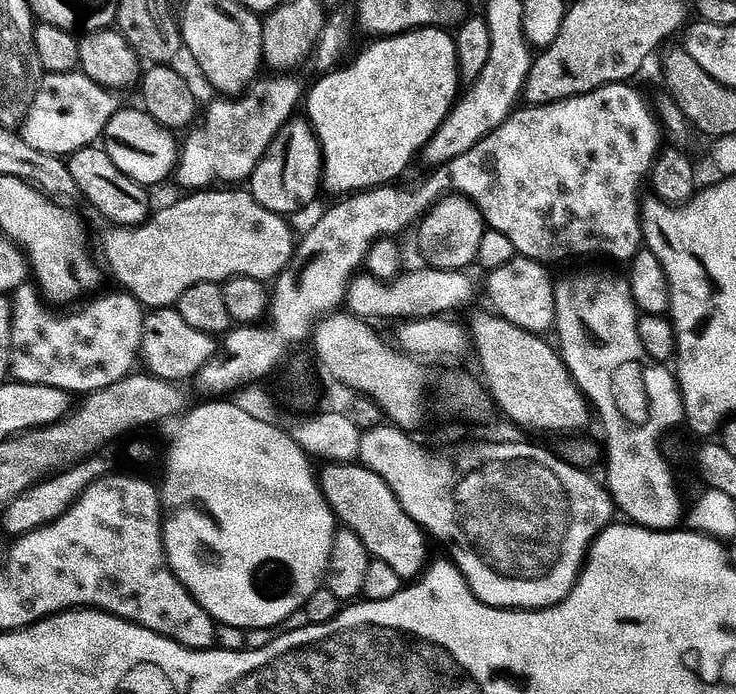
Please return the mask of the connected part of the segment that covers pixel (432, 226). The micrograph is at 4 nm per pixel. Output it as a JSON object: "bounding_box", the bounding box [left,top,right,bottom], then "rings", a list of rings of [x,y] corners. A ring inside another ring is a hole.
{"bounding_box":[415,194,485,272],"rings":[[[449,194],[433,208],[429,208],[415,229],[416,244],[420,247],[421,258],[424,259],[421,261],[427,267],[440,271],[463,272],[471,269],[476,264],[478,248],[485,231],[484,216],[478,210],[478,206],[474,206],[465,196]]]}

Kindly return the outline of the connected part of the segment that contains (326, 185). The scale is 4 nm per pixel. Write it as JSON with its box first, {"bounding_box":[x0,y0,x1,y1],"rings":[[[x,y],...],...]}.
{"bounding_box":[306,28,462,197],"rings":[[[418,28],[415,32],[404,32],[400,36],[390,36],[387,38],[376,38],[371,41],[369,48],[364,48],[357,54],[356,60],[352,60],[348,65],[337,67],[335,70],[321,75],[320,80],[313,88],[309,87],[306,92],[306,108],[308,113],[306,119],[311,124],[320,140],[321,150],[324,157],[323,183],[322,188],[325,193],[334,192],[338,197],[357,192],[366,192],[370,188],[382,188],[391,185],[408,167],[412,164],[415,156],[419,157],[432,141],[432,136],[444,125],[444,119],[452,111],[461,91],[462,85],[459,74],[458,54],[456,53],[456,37],[451,31],[439,28]]]}

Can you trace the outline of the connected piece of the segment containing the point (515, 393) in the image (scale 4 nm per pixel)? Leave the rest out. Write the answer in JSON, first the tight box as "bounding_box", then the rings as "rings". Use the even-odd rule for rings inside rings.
{"bounding_box":[468,310,592,434],"rings":[[[488,310],[476,313],[470,322],[468,321],[468,329],[474,354],[476,352],[478,356],[482,372],[480,374],[481,381],[495,407],[499,411],[501,409],[508,419],[526,430],[554,434],[578,432],[589,424],[590,418],[592,419],[591,405],[585,399],[584,393],[574,383],[559,351],[544,341],[547,339],[537,333],[524,331]]]}

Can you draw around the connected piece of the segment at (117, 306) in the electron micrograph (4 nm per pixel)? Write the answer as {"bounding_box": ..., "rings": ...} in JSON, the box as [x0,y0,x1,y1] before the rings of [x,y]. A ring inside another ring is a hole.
{"bounding_box":[11,284,146,394],"rings":[[[23,284],[11,293],[12,301],[12,367],[11,375],[21,384],[50,386],[73,394],[91,394],[106,390],[116,382],[131,376],[141,359],[143,326],[146,309],[133,296],[123,290],[115,290],[109,296],[96,294],[87,302],[73,307],[65,316],[59,316],[46,303],[39,287]]]}

